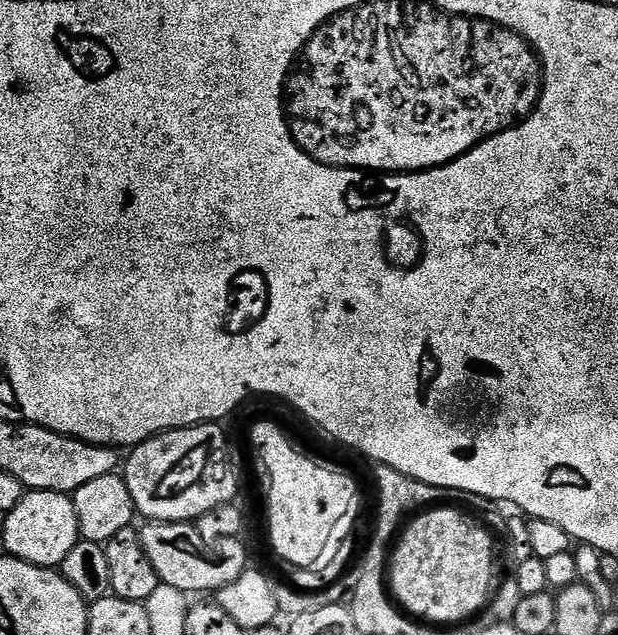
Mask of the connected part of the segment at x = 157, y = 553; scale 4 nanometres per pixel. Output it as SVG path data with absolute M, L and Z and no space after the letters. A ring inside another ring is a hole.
M154 520L140 529L143 550L151 558L157 577L162 584L175 586L187 594L210 592L216 594L231 586L235 578L242 576L250 567L249 552L240 539L220 540L217 544L203 542L203 534L189 522Z

